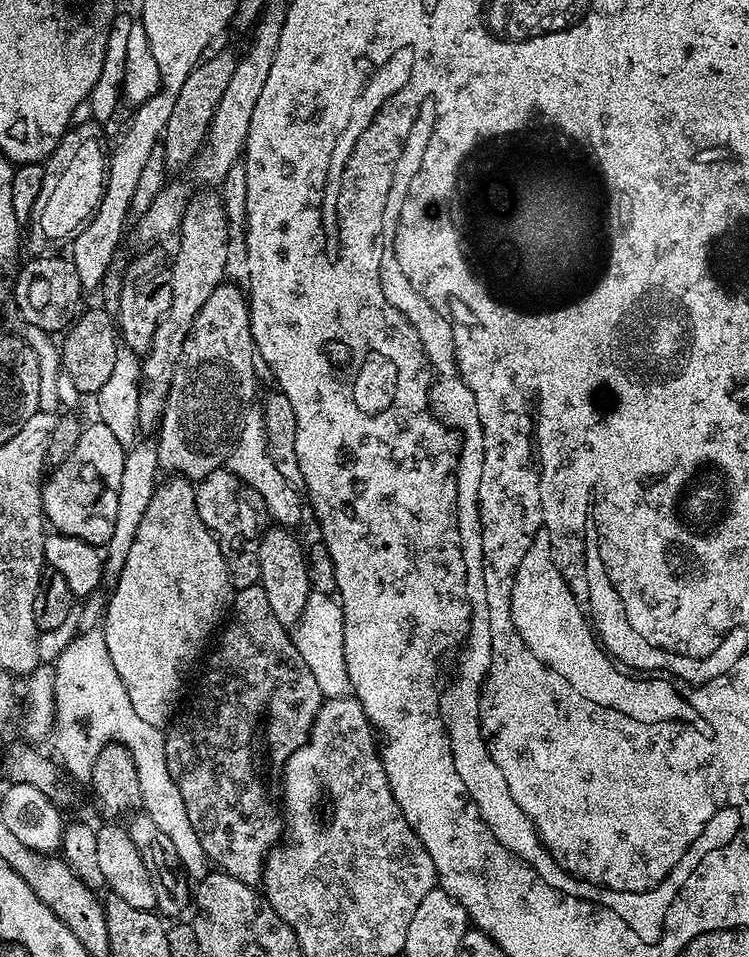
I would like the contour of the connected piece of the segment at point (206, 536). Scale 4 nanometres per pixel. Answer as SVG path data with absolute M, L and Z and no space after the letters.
M175 474L164 479L157 483L150 504L138 525L125 566L114 582L113 588L116 589L112 597L107 597L106 615L102 620L110 660L114 662L114 670L118 670L118 678L122 678L122 686L126 686L126 694L130 694L134 711L138 718L143 718L145 722L150 722L150 726L161 730L167 729L177 715L176 703L180 700L184 679L196 655L211 638L212 631L214 636L229 615L234 599L234 589L226 570L226 562L222 558L222 550L218 550L218 542L202 518L198 518L193 481Z

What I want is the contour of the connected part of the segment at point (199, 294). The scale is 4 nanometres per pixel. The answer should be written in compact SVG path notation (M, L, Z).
M204 190L204 192L199 196L199 194L193 195L188 201L188 208L184 211L184 217L180 223L178 229L178 237L180 236L180 241L176 244L176 256L171 257L170 267L172 270L172 297L170 298L170 310L166 310L166 314L162 318L162 322L158 322L158 330L154 330L154 338L150 342L147 352L143 353L142 359L140 361L140 393L138 394L138 426L142 430L152 430L159 429L160 419L164 413L164 407L166 406L166 398L170 394L170 378L174 378L174 366L178 362L178 354L182 354L182 342L186 338L186 334L190 330L190 326L194 322L194 318L198 314L198 310L202 310L202 306L206 306L206 298L210 298L210 294L214 294L214 290L218 285L225 279L224 267L228 264L228 241L230 241L230 235L228 232L227 216L226 210L223 209L223 202L221 197L217 195L215 191Z

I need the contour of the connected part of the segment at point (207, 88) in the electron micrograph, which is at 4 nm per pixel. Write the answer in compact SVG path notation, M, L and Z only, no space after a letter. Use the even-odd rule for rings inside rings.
M215 52L196 65L196 69L186 78L186 82L182 82L178 98L174 98L174 110L170 110L170 118L166 122L162 137L165 173L189 171L192 161L200 153L204 139L208 136L208 127L214 118L214 110L218 110L218 102L222 102L226 82L230 82L230 77L234 74L237 53Z

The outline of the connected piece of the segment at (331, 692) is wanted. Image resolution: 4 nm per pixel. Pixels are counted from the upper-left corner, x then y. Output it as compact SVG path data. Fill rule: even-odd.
M311 592L306 602L306 610L302 610L300 620L291 629L290 635L302 654L302 662L310 666L310 674L314 674L314 682L318 682L318 690L324 700L342 698L352 692L350 673L346 670L344 615L335 595Z

